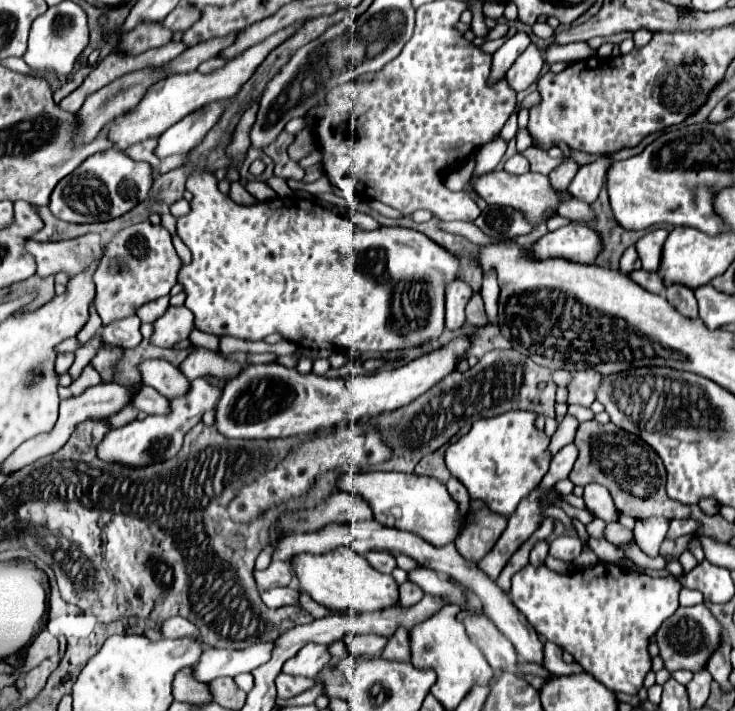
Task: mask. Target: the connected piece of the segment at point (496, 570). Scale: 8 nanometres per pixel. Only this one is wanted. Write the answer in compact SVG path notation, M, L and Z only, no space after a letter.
M550 487L550 489L534 489L534 493L530 493L530 497L526 497L526 501L522 501L522 505L518 505L518 509L512 513L512 517L508 519L508 527L504 529L504 533L502 533L502 537L496 541L496 545L490 549L490 553L486 553L486 557L482 557L482 561L478 561L478 567L490 577L490 579L498 579L498 575L500 575L500 571L504 569L504 565L506 565L506 561L518 551L518 547L524 543L524 541L528 541L530 537L532 537L532 533L538 529L538 525L542 523L542 509L544 507L548 507L548 505L554 505L554 507L560 507L560 509L564 509L564 513L570 517L570 519L578 519L578 521L582 521L584 525L586 525L586 521L590 523L594 517L592 517L592 513L584 513L584 511L580 511L580 509L576 509L576 507L572 507L572 505L568 505L566 501L562 501L562 499L552 499L554 495L558 495L558 491L554 489L554 487Z

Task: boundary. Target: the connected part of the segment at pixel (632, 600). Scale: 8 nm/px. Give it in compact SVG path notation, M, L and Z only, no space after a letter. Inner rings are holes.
M596 563L592 567L560 575L550 571L546 565L526 565L512 577L510 599L528 619L528 623L538 631L540 637L568 651L584 671L592 673L600 683L604 683L614 693L636 695L648 671L652 671L652 657L648 653L650 637L654 637L658 625L666 617L674 615L678 609L678 593L682 585L674 575L650 577L622 569L614 563Z

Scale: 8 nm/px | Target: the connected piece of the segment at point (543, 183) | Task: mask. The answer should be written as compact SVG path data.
M504 169L500 171L490 171L484 175L474 175L468 181L468 189L474 191L480 199L484 199L488 205L504 205L504 207L514 207L518 211L522 211L526 215L526 219L534 225L544 223L544 211L550 207L558 207L564 199L568 199L570 195L564 193L556 193L550 187L550 181L546 175L540 173L524 173L524 175L510 175Z

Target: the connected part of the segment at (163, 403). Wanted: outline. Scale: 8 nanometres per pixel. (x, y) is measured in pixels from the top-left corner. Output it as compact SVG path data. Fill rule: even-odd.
M144 385L140 387L140 391L134 397L134 407L138 411L144 411L146 415L162 415L162 413L170 413L170 401L160 395L156 389Z

